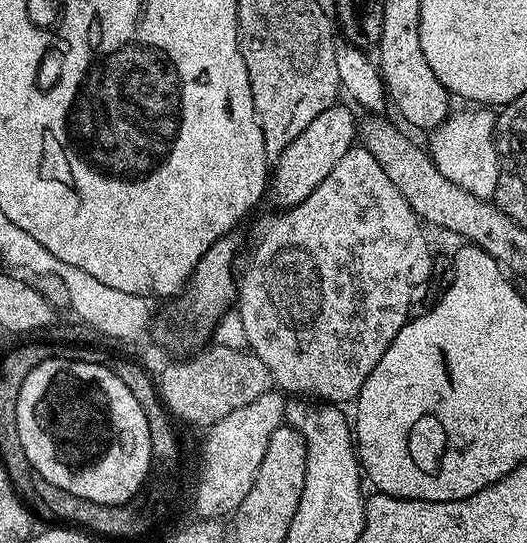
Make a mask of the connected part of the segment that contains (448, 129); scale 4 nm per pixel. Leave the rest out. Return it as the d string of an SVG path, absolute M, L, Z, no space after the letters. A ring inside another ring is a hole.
M479 107L476 113L452 112L430 134L429 154L437 171L469 195L482 199L494 198L499 174L499 152L495 146L494 112ZM455 113L455 114L454 114ZM492 113L492 114L491 114Z

